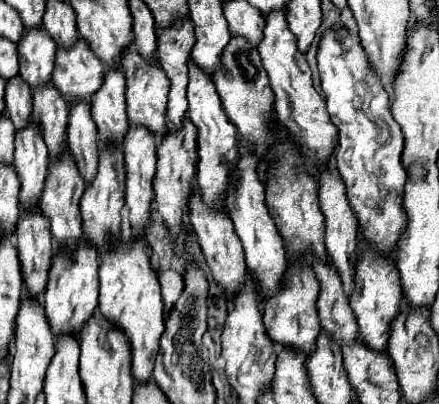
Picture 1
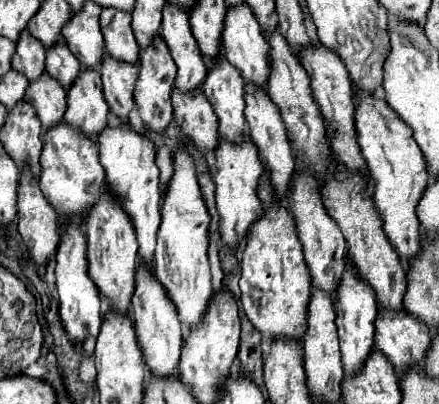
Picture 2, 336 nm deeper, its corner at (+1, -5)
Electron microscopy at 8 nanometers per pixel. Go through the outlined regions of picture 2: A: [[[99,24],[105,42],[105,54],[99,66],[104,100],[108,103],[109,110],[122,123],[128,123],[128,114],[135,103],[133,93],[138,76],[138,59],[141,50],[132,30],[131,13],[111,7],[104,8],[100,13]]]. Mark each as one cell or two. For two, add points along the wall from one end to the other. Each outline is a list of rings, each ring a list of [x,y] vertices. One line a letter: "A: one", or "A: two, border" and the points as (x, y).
A: two, border (105, 53), (121, 60), (137, 65)

